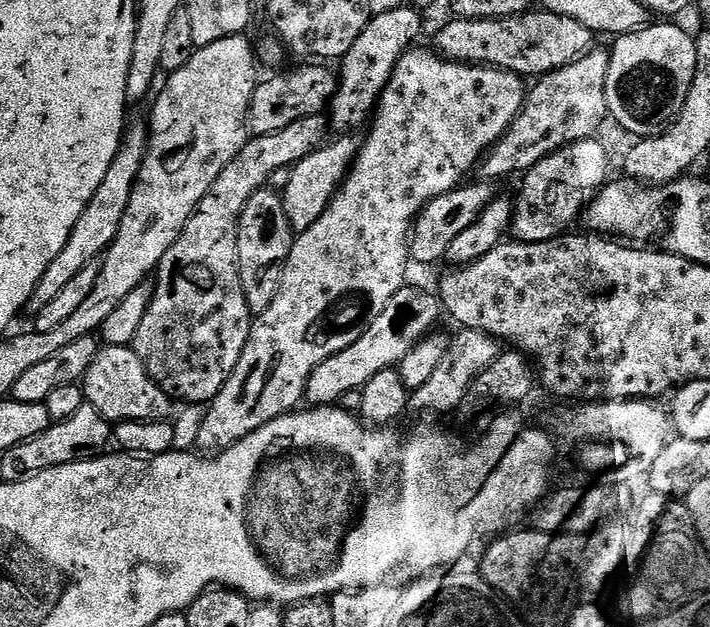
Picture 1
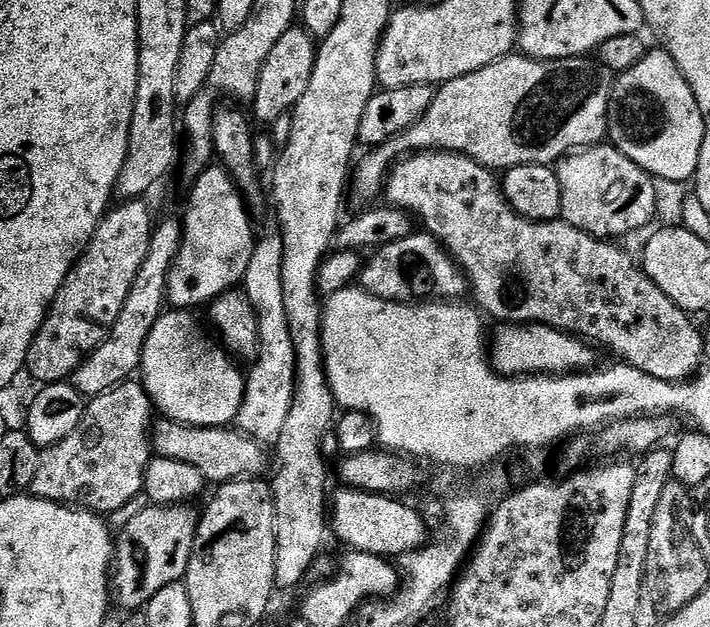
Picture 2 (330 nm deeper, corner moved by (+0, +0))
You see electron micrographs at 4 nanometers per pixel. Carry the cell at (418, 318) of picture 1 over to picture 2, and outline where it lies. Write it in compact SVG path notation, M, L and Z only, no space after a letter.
M511 322L501 323L497 328L500 329L490 336L490 359L493 368L502 376L571 374L591 369L597 363L593 345L568 332L560 332L545 324Z

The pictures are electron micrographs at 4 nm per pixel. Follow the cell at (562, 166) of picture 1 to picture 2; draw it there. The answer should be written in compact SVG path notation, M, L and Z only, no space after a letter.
M593 146L583 150L577 150L564 157L555 165L556 177L562 186L562 206L559 219L564 223L574 226L583 232L589 232L591 236L601 238L620 238L616 236L628 236L639 228L644 228L652 220L656 212L656 187L657 181L647 172L630 162L626 154L622 154L611 146Z

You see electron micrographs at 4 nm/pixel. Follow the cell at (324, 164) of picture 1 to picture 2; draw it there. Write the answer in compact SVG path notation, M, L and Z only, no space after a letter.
M523 54L504 56L490 66L482 66L482 70L439 85L434 102L430 102L430 110L426 110L414 126L387 144L365 151L368 153L361 160L359 157L350 176L351 195L353 192L358 199L368 200L364 202L375 201L372 199L381 195L392 165L405 154L414 152L460 152L463 156L477 157L482 166L493 170L507 170L520 164L555 165L577 150L599 145L607 137L612 81L608 69L592 58L571 56L565 60L533 60Z

